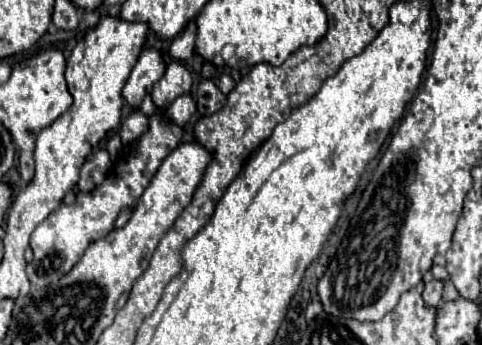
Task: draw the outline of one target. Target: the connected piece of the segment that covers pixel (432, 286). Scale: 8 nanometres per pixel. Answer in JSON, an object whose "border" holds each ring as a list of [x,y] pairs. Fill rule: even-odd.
{"border":[[[432,280],[432,282],[424,284],[422,300],[424,300],[426,306],[436,308],[440,304],[440,300],[442,300],[442,286],[444,286],[444,282],[440,282],[440,280]]]}

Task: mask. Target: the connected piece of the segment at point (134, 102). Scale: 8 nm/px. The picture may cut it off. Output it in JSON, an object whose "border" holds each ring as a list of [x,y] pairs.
{"border":[[[146,48],[140,54],[140,58],[138,58],[138,62],[136,62],[126,86],[124,86],[122,94],[124,94],[126,102],[132,108],[138,108],[142,104],[146,92],[152,90],[152,86],[164,76],[164,72],[166,72],[164,54],[160,50]]]}

